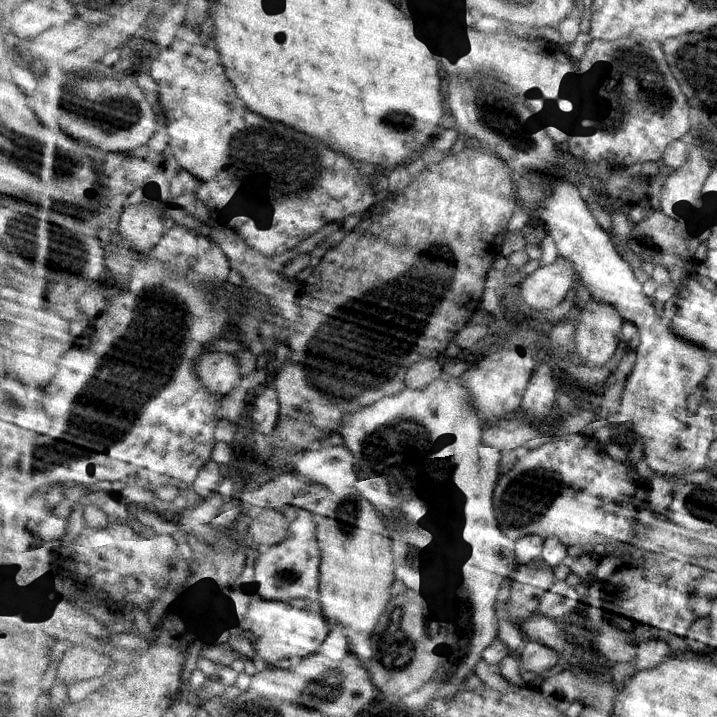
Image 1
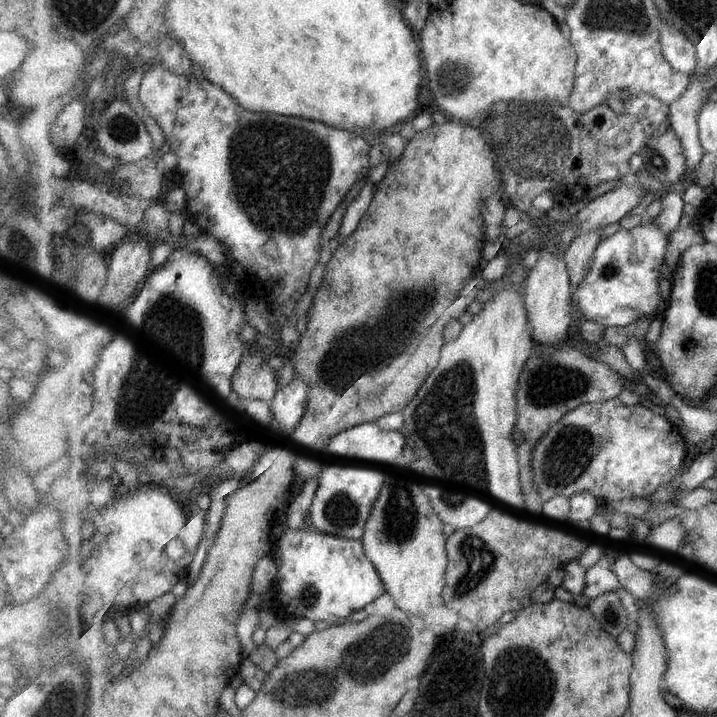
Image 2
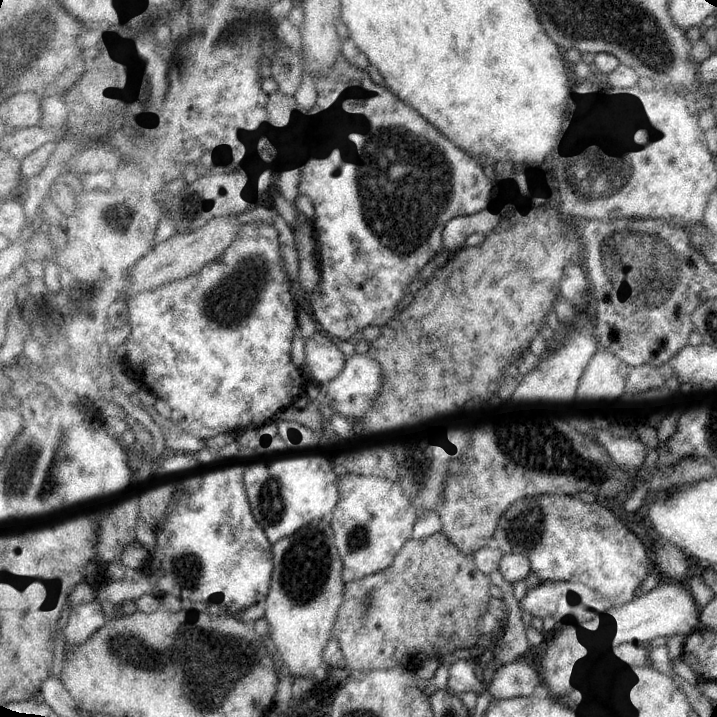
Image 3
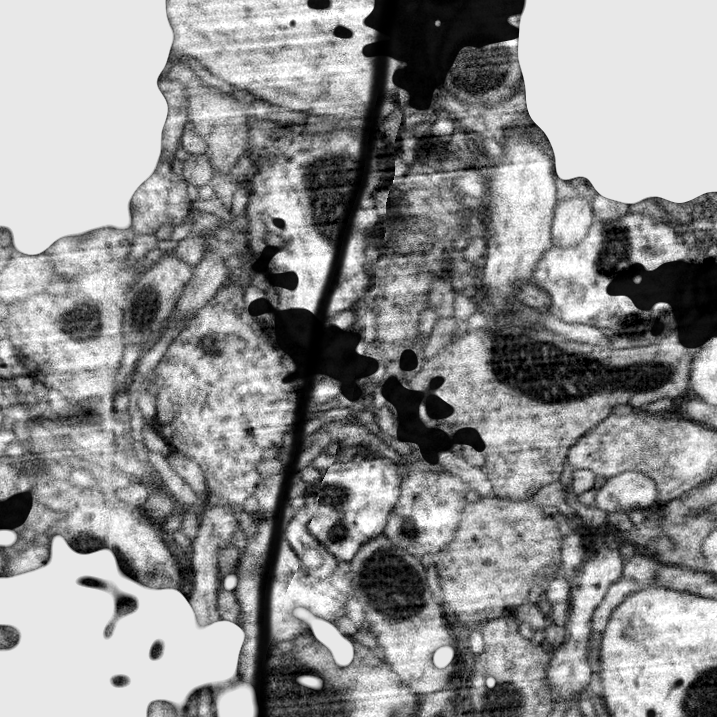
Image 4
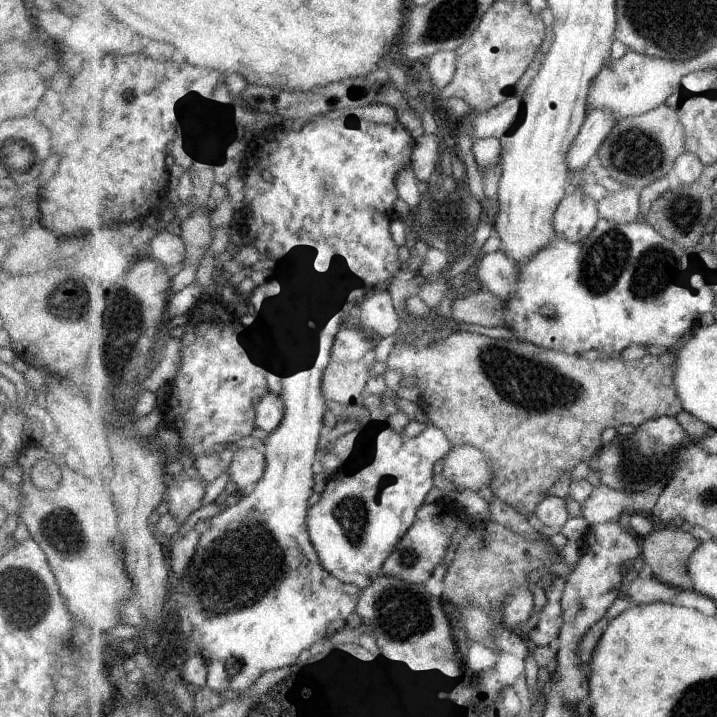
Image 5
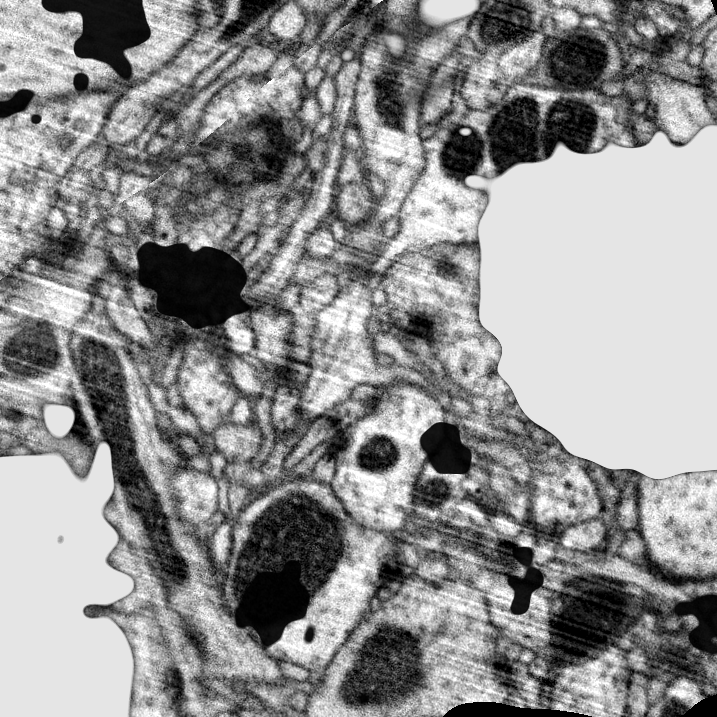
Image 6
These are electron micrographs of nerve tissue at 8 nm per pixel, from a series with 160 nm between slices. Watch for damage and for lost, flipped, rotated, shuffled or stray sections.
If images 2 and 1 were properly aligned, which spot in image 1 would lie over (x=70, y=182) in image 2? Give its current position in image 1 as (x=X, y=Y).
(x=74, y=154)

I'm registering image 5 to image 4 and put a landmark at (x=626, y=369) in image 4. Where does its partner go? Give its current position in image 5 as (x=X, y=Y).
(x=631, y=385)

